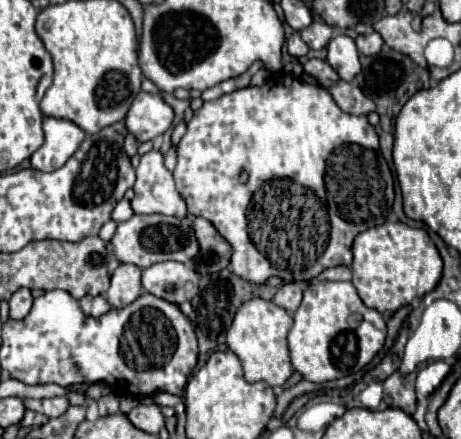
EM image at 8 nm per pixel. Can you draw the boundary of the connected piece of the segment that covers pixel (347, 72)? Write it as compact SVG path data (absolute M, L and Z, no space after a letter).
M345 34L331 38L331 42L327 44L327 62L345 82L351 82L357 76L357 72L361 72L357 46Z

